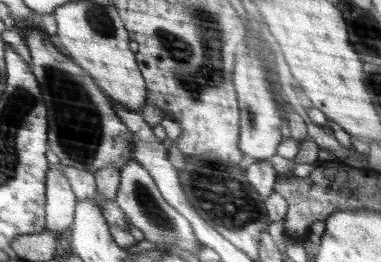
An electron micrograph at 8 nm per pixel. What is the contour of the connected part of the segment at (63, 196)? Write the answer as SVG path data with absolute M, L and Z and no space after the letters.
M58 164L52 167L49 172L48 200L47 200L47 230L68 236L73 224L75 223L77 204L79 198L74 192L74 187L70 179L64 174L62 167L66 164Z

